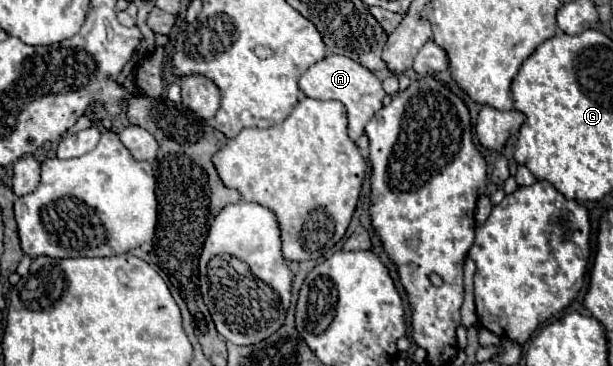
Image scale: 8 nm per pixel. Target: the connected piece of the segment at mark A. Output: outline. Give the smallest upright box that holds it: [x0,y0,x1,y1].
[299,54,385,140]

